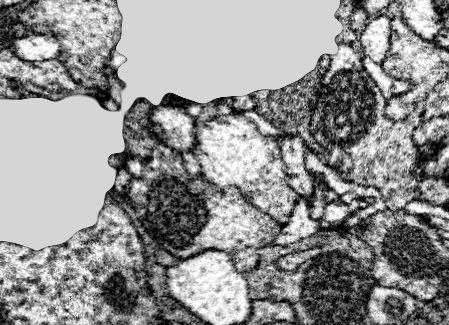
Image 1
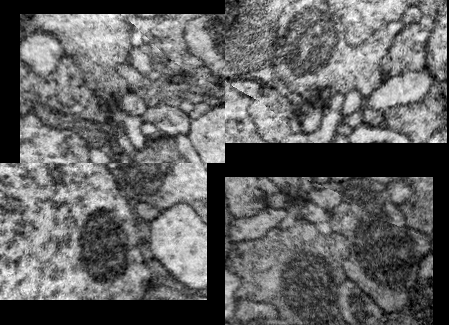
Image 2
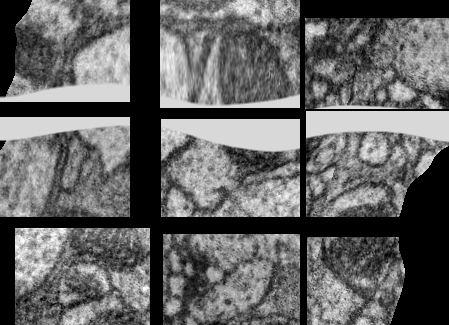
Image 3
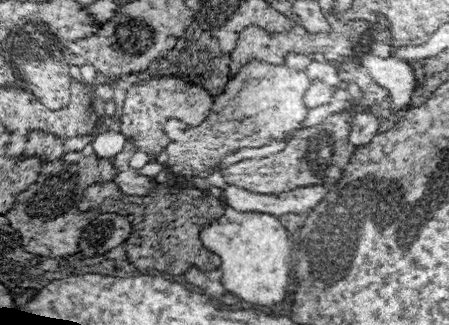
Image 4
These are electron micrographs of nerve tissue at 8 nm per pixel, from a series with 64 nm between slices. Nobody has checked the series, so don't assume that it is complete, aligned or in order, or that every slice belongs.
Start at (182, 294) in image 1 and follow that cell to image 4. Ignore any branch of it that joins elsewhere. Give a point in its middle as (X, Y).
(255, 252)

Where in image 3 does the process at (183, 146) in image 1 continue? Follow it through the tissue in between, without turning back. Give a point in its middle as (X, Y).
(329, 150)

